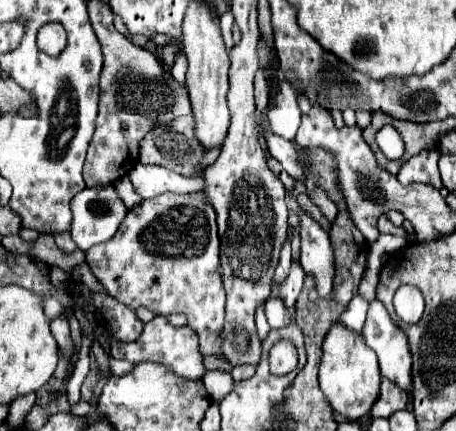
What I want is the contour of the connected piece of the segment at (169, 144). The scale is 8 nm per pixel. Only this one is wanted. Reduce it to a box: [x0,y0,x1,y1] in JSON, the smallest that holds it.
[138,115,204,177]

